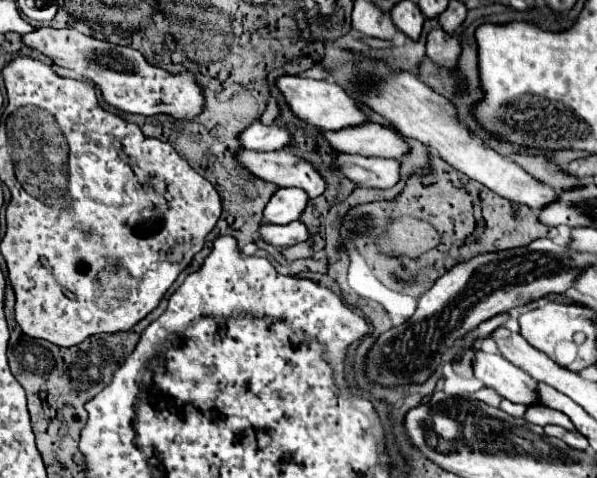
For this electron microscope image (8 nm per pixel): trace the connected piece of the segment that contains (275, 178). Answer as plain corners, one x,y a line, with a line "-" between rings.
237,150
237,162
251,172
253,176
275,184
277,188
295,186
315,198
323,194
325,180
319,172
305,160
297,158
291,152
255,152
255,150

